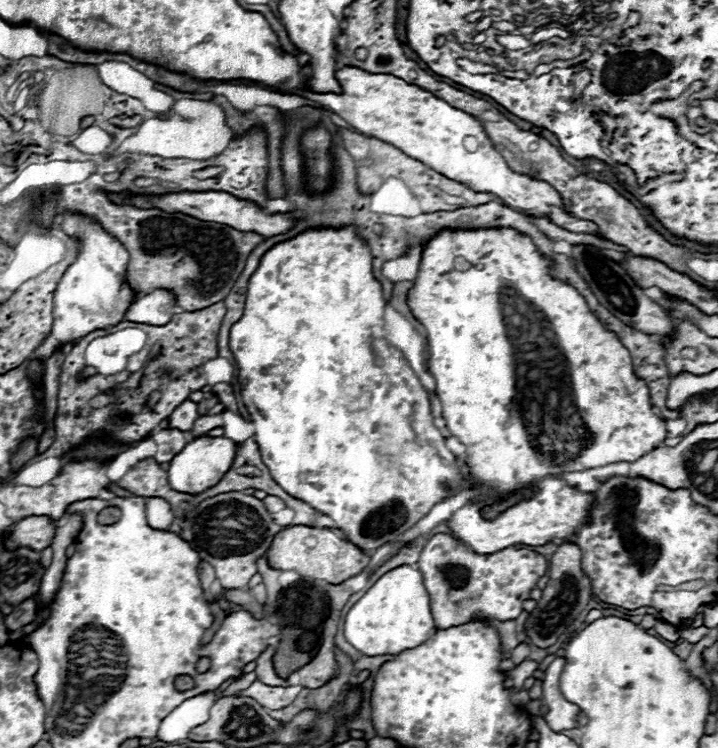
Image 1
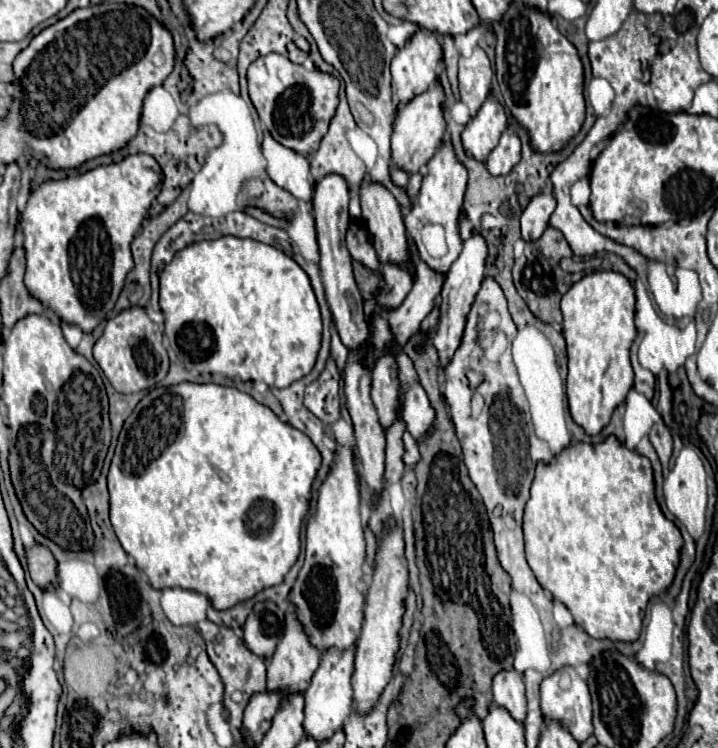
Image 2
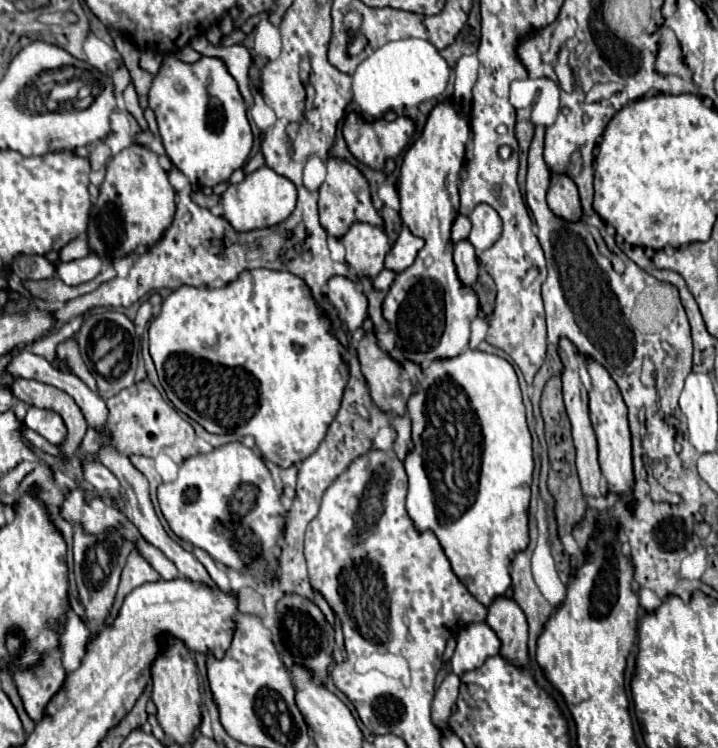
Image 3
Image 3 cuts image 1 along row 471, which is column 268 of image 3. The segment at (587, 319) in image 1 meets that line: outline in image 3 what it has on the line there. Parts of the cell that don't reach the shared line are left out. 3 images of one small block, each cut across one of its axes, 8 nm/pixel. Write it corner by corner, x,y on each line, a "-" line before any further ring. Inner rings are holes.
228,442
210,454
184,460
176,482
158,488
158,504
176,538
204,550
240,576
254,578
256,584
278,580
274,550
284,530
284,506
270,470
254,450

